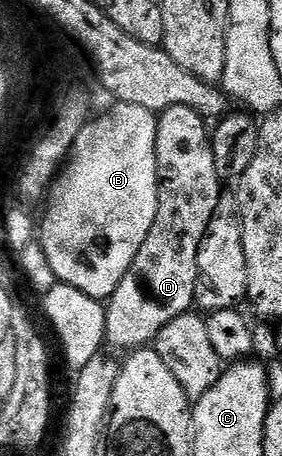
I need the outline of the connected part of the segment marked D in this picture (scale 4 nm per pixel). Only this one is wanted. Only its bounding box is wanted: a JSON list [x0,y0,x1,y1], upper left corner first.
[105,106,220,352]

